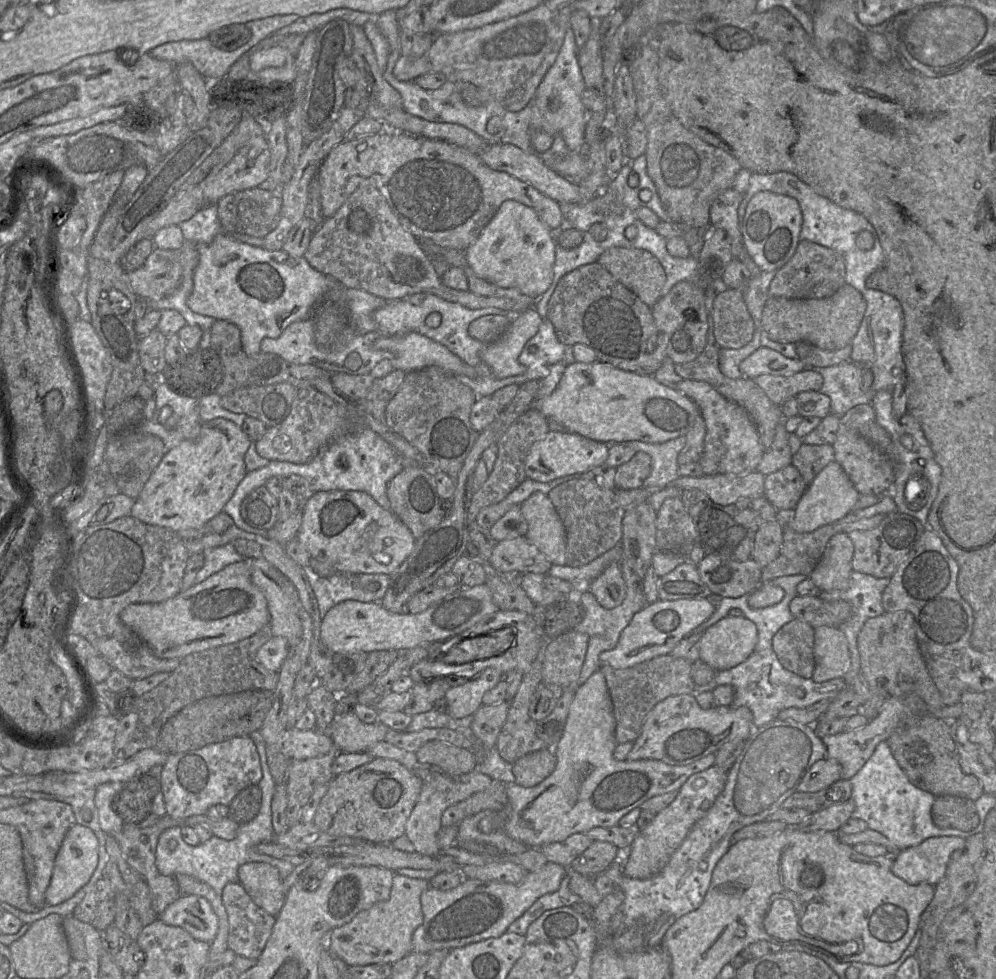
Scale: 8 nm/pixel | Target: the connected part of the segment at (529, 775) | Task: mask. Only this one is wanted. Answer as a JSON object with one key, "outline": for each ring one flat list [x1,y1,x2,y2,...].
{"outline":[[545,748,527,754,513,764,515,783,523,787,534,787,555,770,556,764,553,749]]}

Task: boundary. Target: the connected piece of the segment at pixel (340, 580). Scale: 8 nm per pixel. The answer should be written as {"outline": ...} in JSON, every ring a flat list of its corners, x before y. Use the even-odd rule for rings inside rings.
{"outline":[[315,572,310,575,310,585,316,596,319,611,323,617,332,607,346,601,355,600,360,602,380,602,385,596,390,582,390,575,387,574,342,574,337,573,328,577,321,577],[377,582,379,589,376,592,366,590,367,584]]}

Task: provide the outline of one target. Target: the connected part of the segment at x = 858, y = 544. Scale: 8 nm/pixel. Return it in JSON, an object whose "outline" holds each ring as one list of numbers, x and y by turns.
{"outline":[[894,511,887,514,875,527,867,530,854,530,848,534,854,545,852,568,856,572,877,578,890,578,899,564,918,542,927,528,911,515]]}

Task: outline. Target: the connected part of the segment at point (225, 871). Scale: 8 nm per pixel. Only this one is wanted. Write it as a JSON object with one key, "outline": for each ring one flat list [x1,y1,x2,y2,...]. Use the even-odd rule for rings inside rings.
{"outline":[[259,730,251,733,250,737,256,745,262,770,262,778,257,784,262,792,261,807,257,816,250,822,240,824,234,839,225,840,213,835,209,840,201,842,197,846,191,846,183,840,181,827,174,826,168,828,160,835,155,852,156,867,162,875,173,877,177,874,186,874,193,876,210,885,216,894,221,896,223,888,227,883,238,882,238,868,242,864,249,862,268,863,278,869,283,879,292,872,294,865,288,861,261,854,257,850,258,844,273,842,275,837,272,827,271,801,276,784,267,764,265,742],[171,840,176,840,178,842,177,848,172,851,168,848,168,843]]}

